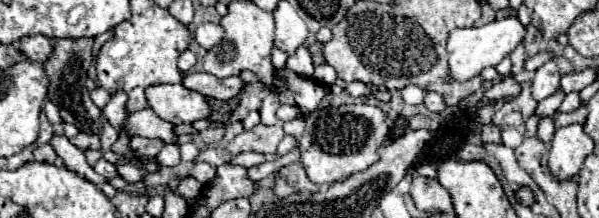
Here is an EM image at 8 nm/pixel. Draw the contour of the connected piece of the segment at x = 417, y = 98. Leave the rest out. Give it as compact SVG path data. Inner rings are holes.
M406 86L402 90L402 98L406 104L422 104L424 102L424 90L420 90L418 86Z

